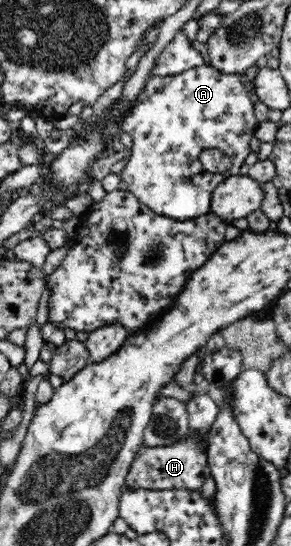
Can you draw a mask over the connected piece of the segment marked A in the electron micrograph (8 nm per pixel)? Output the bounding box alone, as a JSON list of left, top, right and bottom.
[117,65,258,220]

